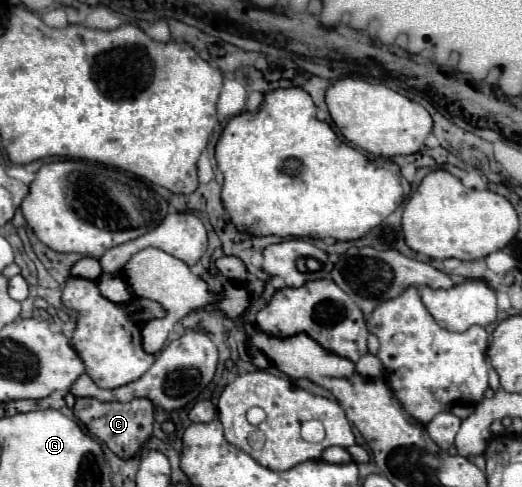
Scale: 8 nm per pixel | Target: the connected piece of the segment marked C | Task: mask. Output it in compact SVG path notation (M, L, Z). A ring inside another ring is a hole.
M78 397L74 405L74 415L94 433L98 439L102 439L112 453L116 453L120 459L132 459L140 451L140 447L152 437L152 425L154 425L154 403L146 397L132 399L128 403L118 401L98 401L92 397Z

